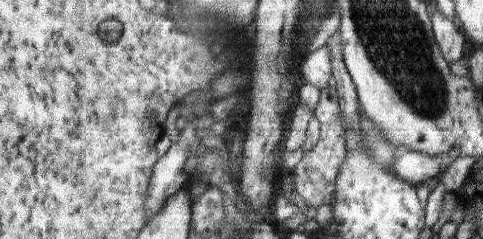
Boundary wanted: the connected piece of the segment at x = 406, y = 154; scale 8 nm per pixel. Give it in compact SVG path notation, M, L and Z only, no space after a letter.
M402 145L398 149L396 172L400 177L413 183L424 182L430 178L440 177L450 161L448 155L432 156L426 152L418 152Z

